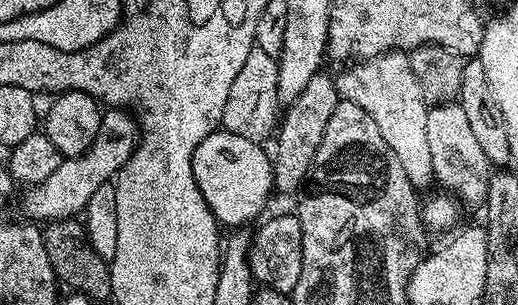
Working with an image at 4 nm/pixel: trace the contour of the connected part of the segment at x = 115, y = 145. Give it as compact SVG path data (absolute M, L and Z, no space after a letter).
M108 107L101 112L98 135L82 155L65 157L60 162L58 171L42 183L31 186L24 197L24 209L29 218L36 223L63 221L75 218L87 210L88 205L97 196L96 192L104 184L111 182L121 167L136 150L138 140L138 121L129 110Z

